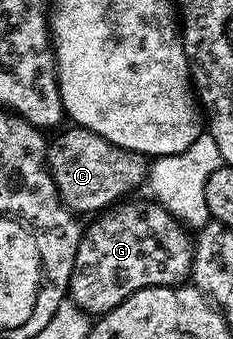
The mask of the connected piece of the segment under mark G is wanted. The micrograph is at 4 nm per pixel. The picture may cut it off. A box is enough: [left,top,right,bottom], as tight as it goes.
[68,200,194,316]

